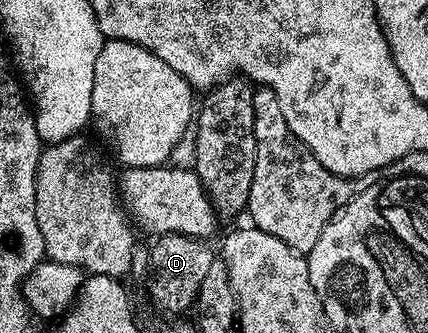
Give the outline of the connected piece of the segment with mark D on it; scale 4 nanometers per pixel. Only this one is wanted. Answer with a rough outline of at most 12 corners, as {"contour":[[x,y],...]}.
{"contour":[[180,232],[149,250],[152,302],[190,311],[215,258]]}

